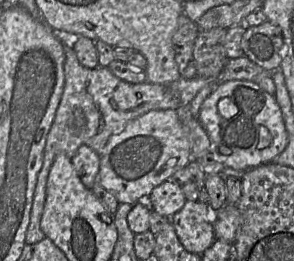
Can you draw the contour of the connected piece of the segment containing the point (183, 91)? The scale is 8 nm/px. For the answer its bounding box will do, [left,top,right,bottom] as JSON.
[25,47,271,244]

